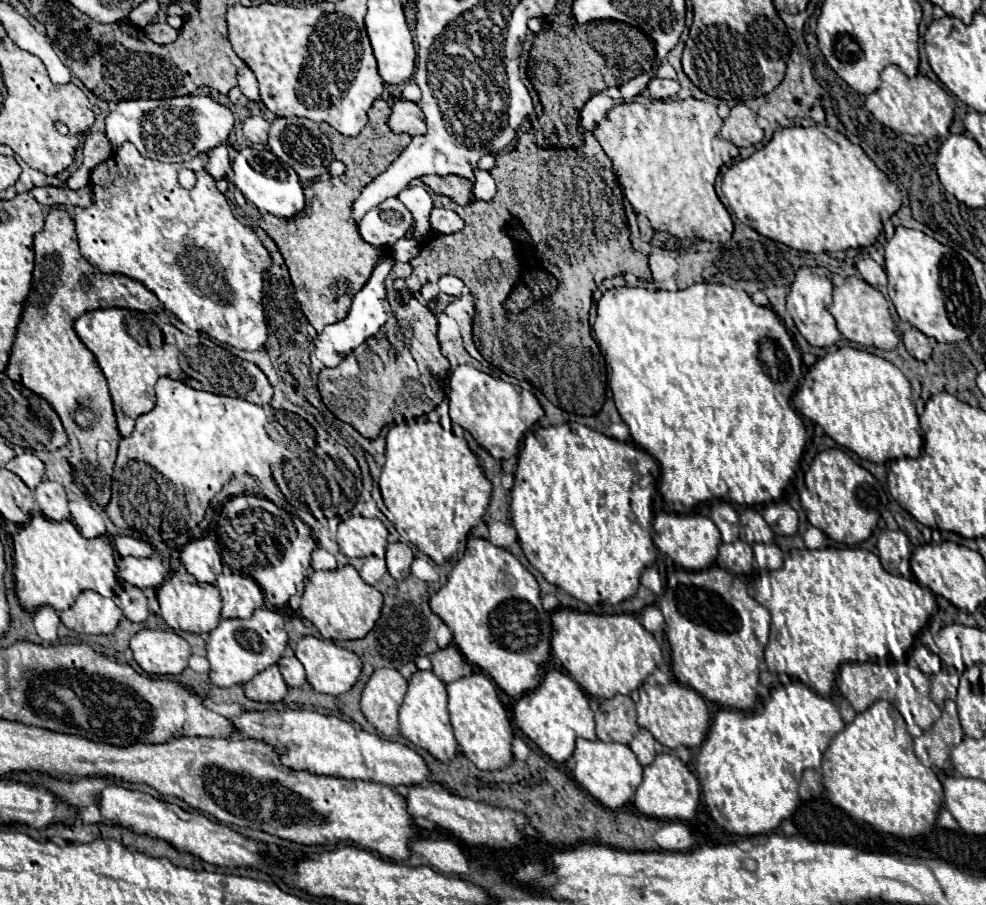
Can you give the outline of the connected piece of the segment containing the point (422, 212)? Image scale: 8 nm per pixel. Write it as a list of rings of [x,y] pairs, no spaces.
[[[403,188],[397,196],[411,212],[413,216],[413,238],[417,242],[423,242],[429,238],[429,232],[433,232],[429,216],[433,210],[433,200],[423,188]]]

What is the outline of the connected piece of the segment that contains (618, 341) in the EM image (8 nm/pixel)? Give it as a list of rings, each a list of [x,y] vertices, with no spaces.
[[[703,282],[677,292],[665,292],[665,290],[651,292],[645,288],[623,286],[623,288],[607,290],[601,296],[601,300],[597,302],[597,318],[595,318],[593,330],[595,330],[595,340],[600,346],[607,365],[611,368],[609,387],[623,422],[629,426],[630,437],[639,448],[647,450],[661,464],[659,492],[663,494],[663,500],[669,512],[687,514],[693,510],[693,506],[709,500],[725,500],[735,506],[757,506],[757,504],[771,504],[773,500],[779,500],[785,486],[789,484],[789,480],[800,467],[803,448],[807,442],[807,432],[803,426],[803,420],[791,406],[791,396],[803,372],[801,354],[797,352],[795,342],[787,334],[783,322],[771,308],[755,306],[743,290],[735,290],[723,284]]]

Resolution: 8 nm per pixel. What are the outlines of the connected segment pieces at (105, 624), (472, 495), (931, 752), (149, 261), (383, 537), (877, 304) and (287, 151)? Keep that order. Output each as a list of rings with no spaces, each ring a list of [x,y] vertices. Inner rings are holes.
[[[93,590],[81,592],[75,604],[59,614],[61,622],[69,630],[81,634],[111,634],[121,616],[121,608],[111,598],[105,598]]]
[[[447,399],[435,411],[440,423],[429,422],[422,416],[419,420],[395,424],[389,430],[387,462],[378,484],[374,485],[372,497],[394,524],[401,541],[415,544],[435,564],[443,564],[457,554],[461,540],[481,522],[493,486],[479,468],[479,460],[469,450],[467,440],[462,438],[465,431],[452,423]]]
[[[953,700],[945,702],[943,716],[931,726],[931,730],[914,739],[914,752],[926,766],[943,768],[949,760],[953,746],[963,740],[963,730]]]
[[[125,142],[109,160],[97,164],[91,170],[91,188],[93,188],[93,204],[89,208],[75,208],[75,224],[77,224],[77,238],[79,238],[79,248],[85,260],[89,260],[97,270],[101,272],[121,272],[125,276],[131,276],[135,280],[139,280],[141,284],[145,284],[165,306],[165,310],[173,312],[185,326],[189,326],[191,330],[197,332],[205,332],[211,338],[219,340],[221,344],[229,344],[233,348],[241,348],[241,350],[259,350],[265,342],[267,342],[267,324],[265,324],[265,314],[263,314],[263,306],[261,306],[261,288],[263,288],[263,272],[269,266],[269,252],[263,248],[263,244],[259,242],[259,238],[255,236],[255,232],[247,226],[243,226],[231,212],[231,206],[227,202],[227,198],[215,190],[215,182],[211,180],[211,176],[205,172],[205,162],[207,162],[207,154],[199,154],[189,162],[181,162],[181,164],[163,164],[159,160],[149,160],[143,158],[137,148],[131,142]],[[181,168],[189,168],[195,172],[197,176],[197,184],[191,190],[185,190],[179,180],[177,180],[177,172]]]
[[[351,516],[339,524],[337,544],[349,558],[383,556],[387,548],[387,528],[379,518]]]
[[[849,276],[843,286],[837,286],[833,290],[833,302],[829,306],[829,312],[837,322],[837,330],[851,342],[857,342],[867,348],[879,348],[879,350],[895,350],[899,344],[899,336],[891,320],[887,300],[877,288],[869,286],[861,278]]]
[[[297,116],[275,118],[269,128],[267,146],[277,158],[287,162],[299,174],[301,180],[315,180],[315,178],[323,176],[333,160],[333,152],[329,148],[329,138],[325,134],[321,134],[319,124],[309,118],[297,118]]]

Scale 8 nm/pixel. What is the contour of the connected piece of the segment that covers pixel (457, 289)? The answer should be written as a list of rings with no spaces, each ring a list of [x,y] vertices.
[[[441,276],[437,284],[439,284],[441,292],[445,292],[445,294],[449,294],[453,298],[459,298],[465,292],[465,284],[457,276]]]

